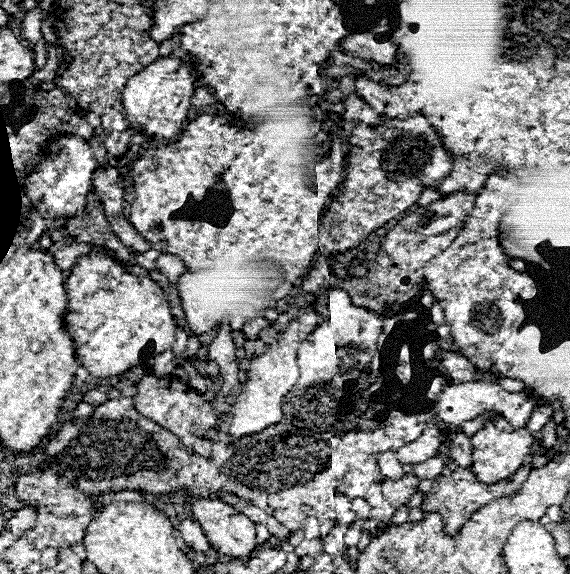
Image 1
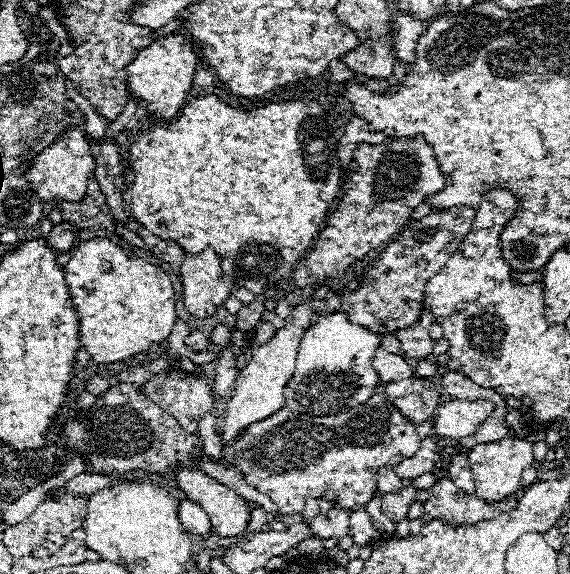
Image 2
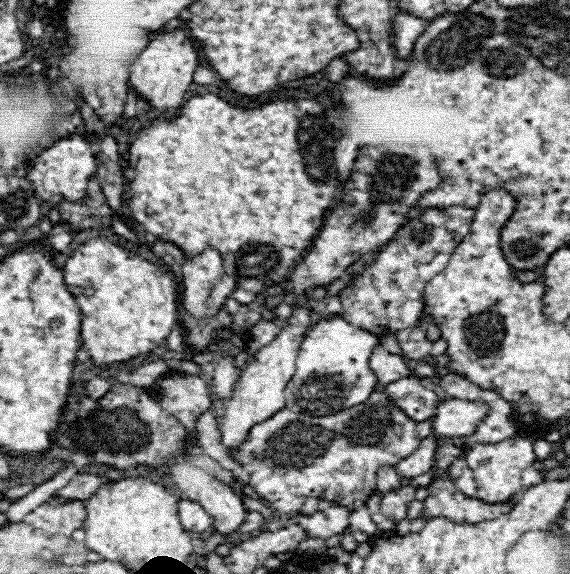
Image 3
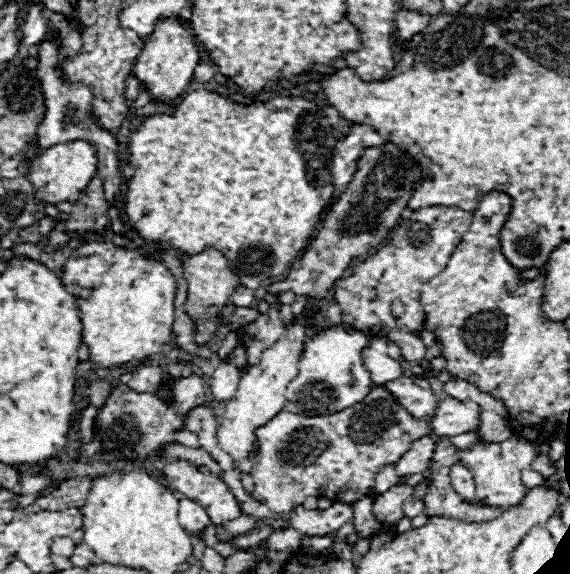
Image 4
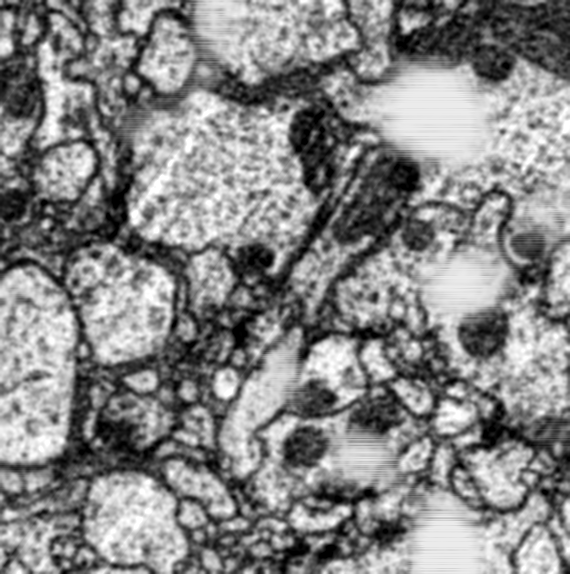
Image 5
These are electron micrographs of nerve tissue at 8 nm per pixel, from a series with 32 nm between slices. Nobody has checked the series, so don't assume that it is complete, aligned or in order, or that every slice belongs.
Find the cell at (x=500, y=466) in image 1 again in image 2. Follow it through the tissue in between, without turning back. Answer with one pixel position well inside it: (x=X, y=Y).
(x=497, y=467)

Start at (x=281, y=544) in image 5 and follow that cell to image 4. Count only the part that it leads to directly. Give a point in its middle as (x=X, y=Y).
(x=288, y=540)

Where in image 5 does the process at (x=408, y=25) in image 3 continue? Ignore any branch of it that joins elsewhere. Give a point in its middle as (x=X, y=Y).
(x=409, y=20)

